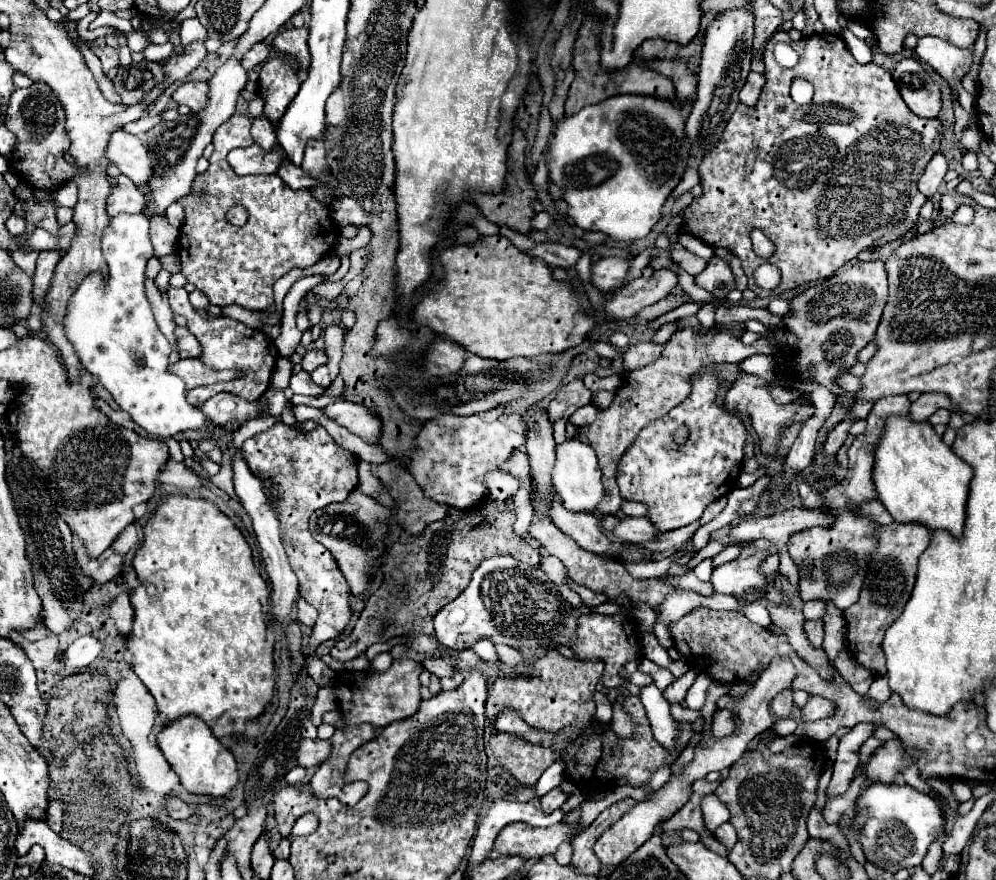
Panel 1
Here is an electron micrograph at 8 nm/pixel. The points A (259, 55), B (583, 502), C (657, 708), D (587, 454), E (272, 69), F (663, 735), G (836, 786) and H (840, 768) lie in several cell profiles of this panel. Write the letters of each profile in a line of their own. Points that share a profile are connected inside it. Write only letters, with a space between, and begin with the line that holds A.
A
B D
C F
E
G H

